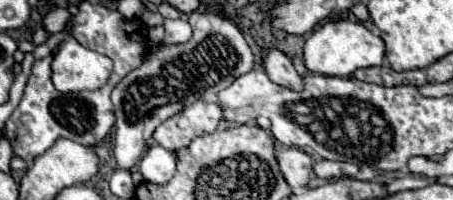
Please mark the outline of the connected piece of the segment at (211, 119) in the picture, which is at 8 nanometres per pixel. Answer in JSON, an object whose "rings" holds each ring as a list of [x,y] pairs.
{"rings":[[[199,100],[187,106],[183,112],[171,116],[171,120],[159,124],[159,128],[153,132],[153,140],[167,150],[179,150],[189,146],[191,140],[215,132],[219,122],[219,106]]]}

